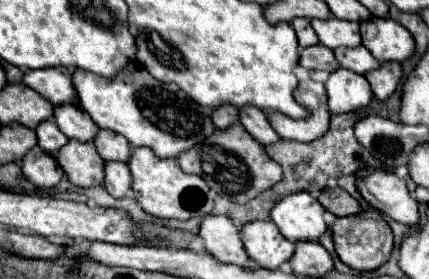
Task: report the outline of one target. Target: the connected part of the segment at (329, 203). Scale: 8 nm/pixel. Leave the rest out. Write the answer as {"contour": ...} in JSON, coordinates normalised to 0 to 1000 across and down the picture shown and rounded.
{"contour":[[[779,667],[779,674],[755,674],[741,703],[741,724],[765,753],[774,760],[779,774],[816,774],[816,767],[839,767],[844,746],[839,746],[839,724],[830,710],[821,710],[807,681],[797,681],[793,667]]]}

